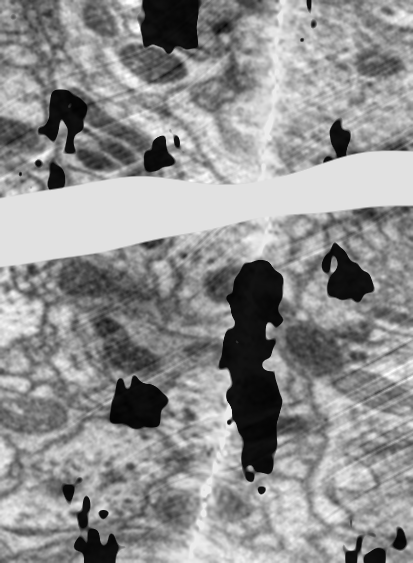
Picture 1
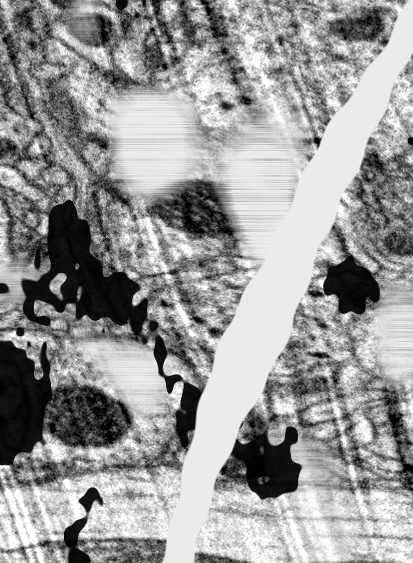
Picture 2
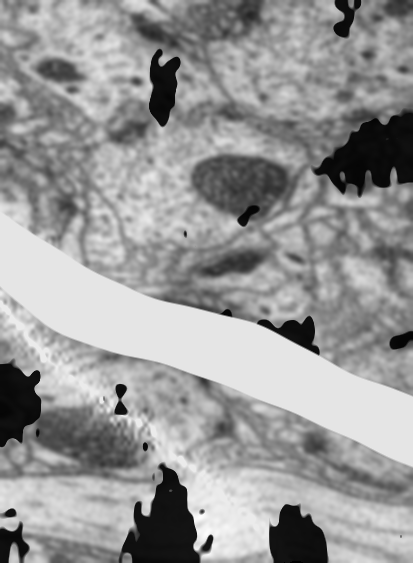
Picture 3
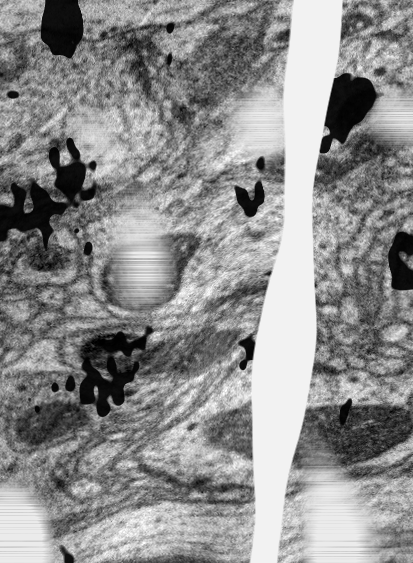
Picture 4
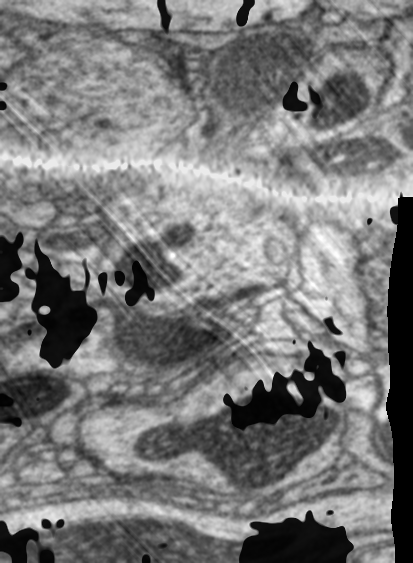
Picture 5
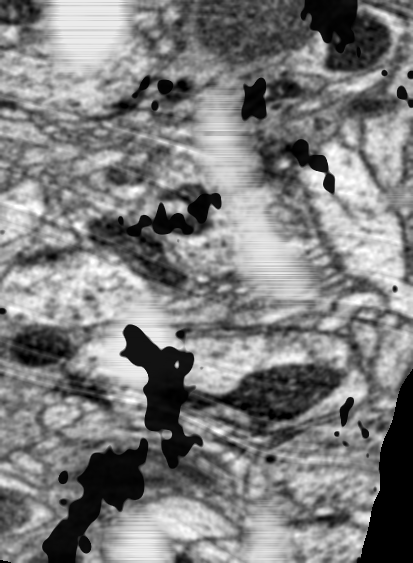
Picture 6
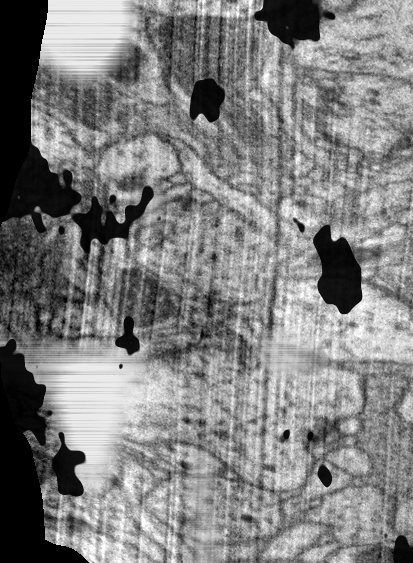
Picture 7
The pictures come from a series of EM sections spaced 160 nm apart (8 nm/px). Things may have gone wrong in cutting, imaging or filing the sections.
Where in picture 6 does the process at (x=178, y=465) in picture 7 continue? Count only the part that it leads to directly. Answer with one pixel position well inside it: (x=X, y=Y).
(x=210, y=429)

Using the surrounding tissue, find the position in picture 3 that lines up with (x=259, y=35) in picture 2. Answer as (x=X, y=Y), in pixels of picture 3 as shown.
(x=305, y=30)

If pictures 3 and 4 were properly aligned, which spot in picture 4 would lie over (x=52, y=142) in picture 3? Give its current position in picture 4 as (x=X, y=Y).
(x=381, y=193)

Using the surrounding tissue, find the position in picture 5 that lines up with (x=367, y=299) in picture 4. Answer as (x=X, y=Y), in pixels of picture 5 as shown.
(x=310, y=285)

